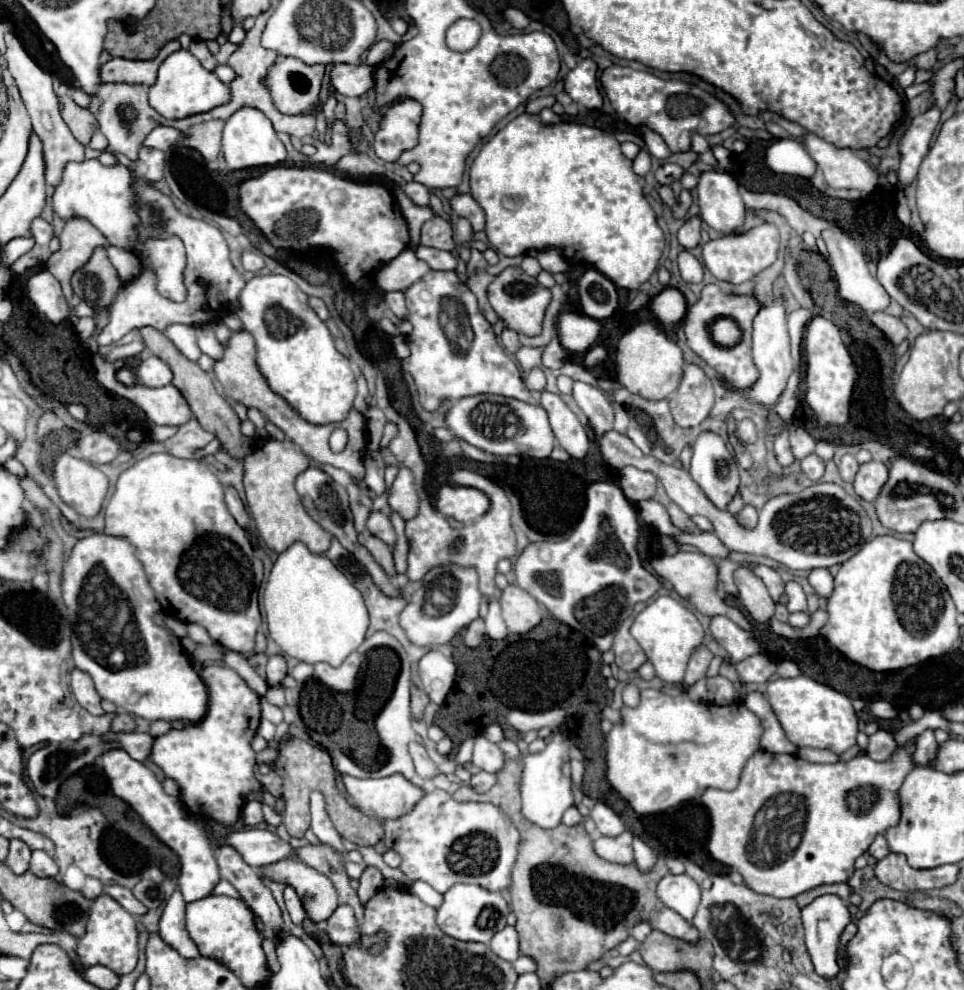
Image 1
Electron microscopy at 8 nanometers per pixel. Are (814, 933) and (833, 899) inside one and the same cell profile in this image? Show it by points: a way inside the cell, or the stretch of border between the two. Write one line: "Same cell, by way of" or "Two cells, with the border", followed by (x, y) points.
Same cell, by way of (811, 920)

